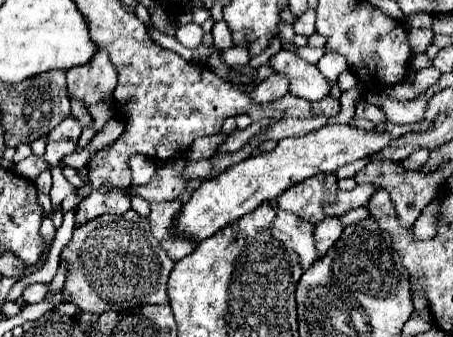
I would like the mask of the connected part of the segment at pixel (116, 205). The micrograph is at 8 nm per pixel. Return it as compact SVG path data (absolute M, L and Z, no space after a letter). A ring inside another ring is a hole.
M104 185L100 189L92 189L92 193L80 201L76 211L76 225L82 225L82 221L90 221L104 213L122 215L126 209L130 209L128 193Z

